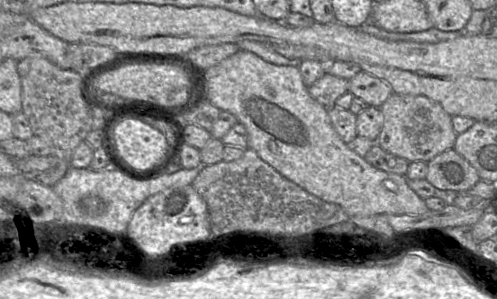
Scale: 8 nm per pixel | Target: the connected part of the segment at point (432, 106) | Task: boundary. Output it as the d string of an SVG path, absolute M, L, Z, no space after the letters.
M391 93L379 109L382 128L376 143L385 151L409 162L428 162L438 154L453 149L457 133L452 126L452 117L428 97Z

